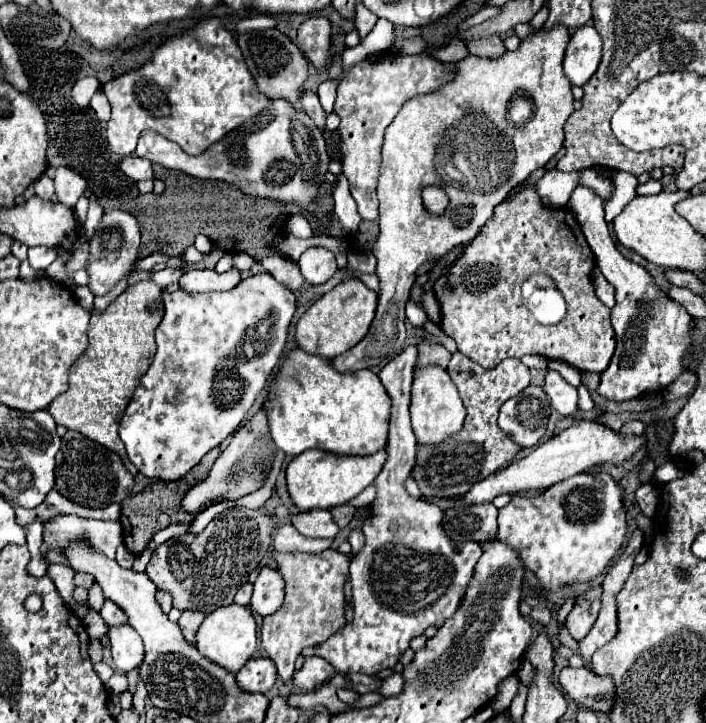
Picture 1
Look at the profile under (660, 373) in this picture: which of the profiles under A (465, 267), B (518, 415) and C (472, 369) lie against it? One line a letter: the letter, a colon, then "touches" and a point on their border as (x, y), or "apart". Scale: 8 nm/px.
A: touches (583, 233)
B: apart
C: apart

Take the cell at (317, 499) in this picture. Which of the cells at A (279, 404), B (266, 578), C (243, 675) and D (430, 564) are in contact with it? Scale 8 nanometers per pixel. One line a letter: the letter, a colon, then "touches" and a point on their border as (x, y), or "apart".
A: touches (337, 455)
B: apart
C: apart
D: touches (382, 466)

